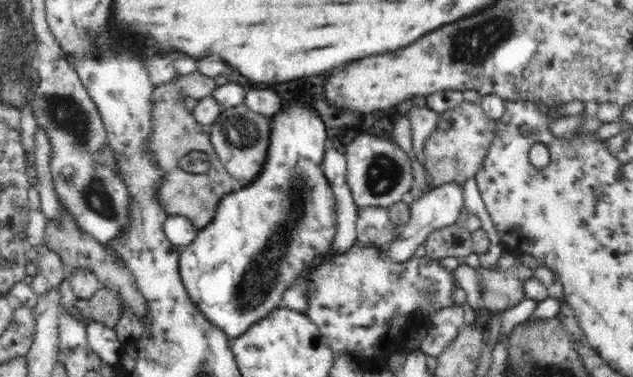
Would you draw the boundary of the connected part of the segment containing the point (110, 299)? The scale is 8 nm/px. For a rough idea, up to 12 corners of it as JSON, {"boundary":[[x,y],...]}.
{"boundary":[[107,287],[90,299],[90,320],[118,324],[123,305]]}

